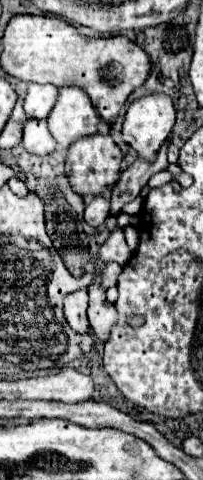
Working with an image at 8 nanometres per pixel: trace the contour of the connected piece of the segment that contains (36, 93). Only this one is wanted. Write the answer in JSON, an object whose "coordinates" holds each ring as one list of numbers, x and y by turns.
{"coordinates":[[30,83,26,101,24,101,24,111,28,117,34,119,46,119,58,99,58,87,54,85,38,85]]}

